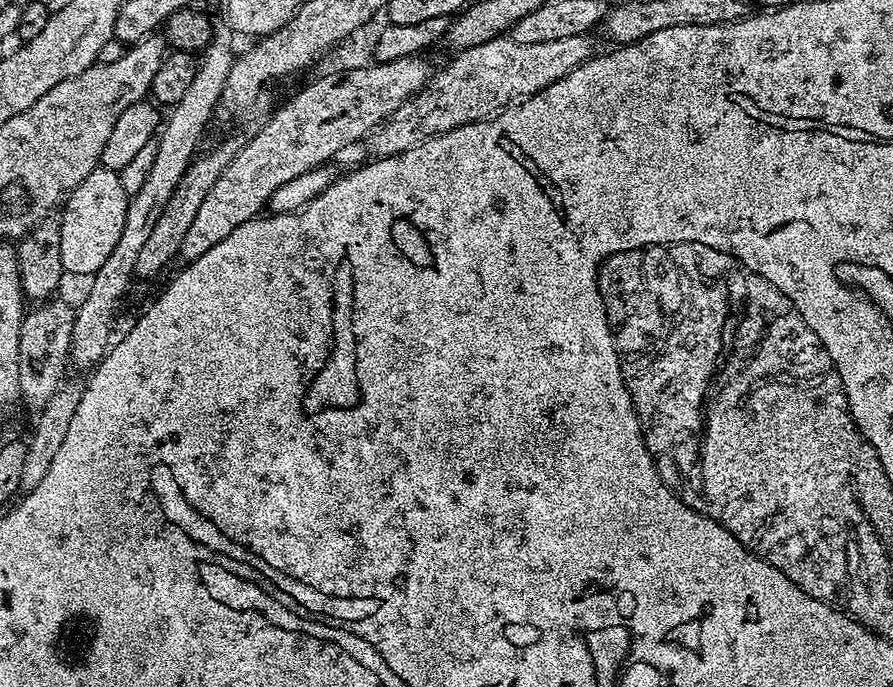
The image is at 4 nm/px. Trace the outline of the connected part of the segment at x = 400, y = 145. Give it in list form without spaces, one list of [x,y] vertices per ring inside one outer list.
[[[585,34],[574,38],[557,38],[555,42],[523,44],[522,42],[514,42],[507,35],[503,35],[490,42],[482,42],[482,46],[459,49],[453,55],[455,57],[444,68],[438,68],[433,73],[422,91],[404,102],[379,128],[369,133],[366,140],[370,152],[368,154],[374,158],[382,158],[404,153],[430,137],[440,133],[448,133],[450,130],[470,122],[486,120],[489,116],[494,116],[502,109],[507,108],[508,105],[546,90],[546,86],[566,78],[566,74],[570,74],[570,70],[574,70],[578,66],[582,66],[582,62],[592,59],[594,55],[592,38],[591,35]]]

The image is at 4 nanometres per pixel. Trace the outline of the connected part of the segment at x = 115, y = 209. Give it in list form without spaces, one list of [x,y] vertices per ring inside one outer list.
[[[99,166],[90,174],[86,174],[86,178],[82,178],[82,182],[78,182],[78,186],[68,193],[58,219],[62,230],[62,266],[69,277],[91,278],[98,270],[102,270],[102,262],[110,258],[114,246],[118,243],[118,238],[122,238],[122,226],[126,222],[129,199],[130,194],[122,186],[120,174]]]

